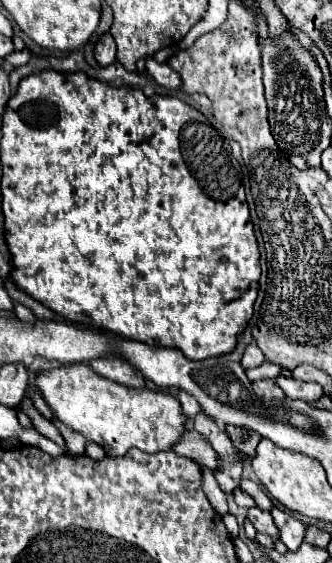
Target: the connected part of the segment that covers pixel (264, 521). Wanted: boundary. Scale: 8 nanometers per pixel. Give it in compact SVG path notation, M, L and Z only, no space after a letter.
M251 507L247 511L247 517L255 525L257 531L267 533L271 539L277 539L279 537L279 527L275 525L275 521L273 521L273 517L271 517L269 511L261 511L259 507Z

